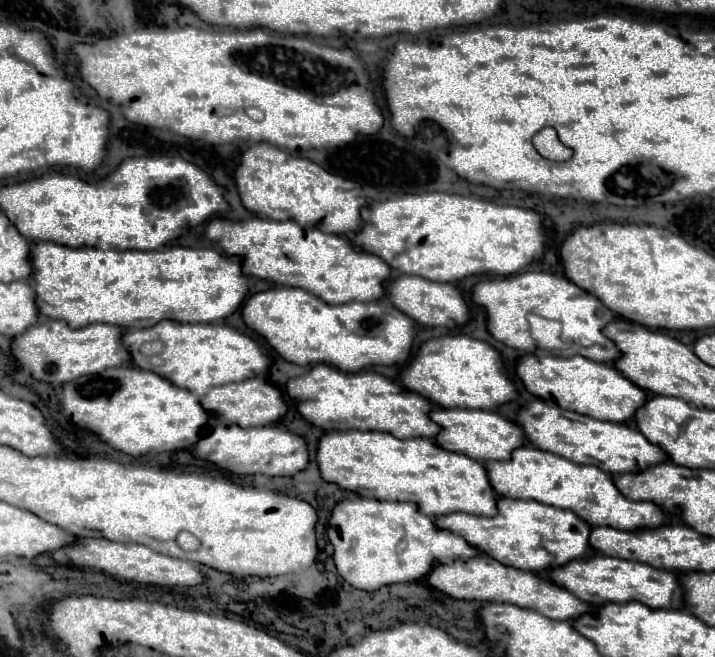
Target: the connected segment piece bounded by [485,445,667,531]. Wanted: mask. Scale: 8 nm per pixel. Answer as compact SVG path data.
M533 445L517 447L507 461L487 461L487 475L491 479L491 487L501 497L513 499L533 499L543 505L571 509L577 517L581 517L591 527L607 525L623 531L651 529L659 527L667 521L667 515L661 507L649 501L631 501L623 497L623 493L613 485L611 475L601 471L595 465L575 465L569 459L563 459L555 453L541 451Z

